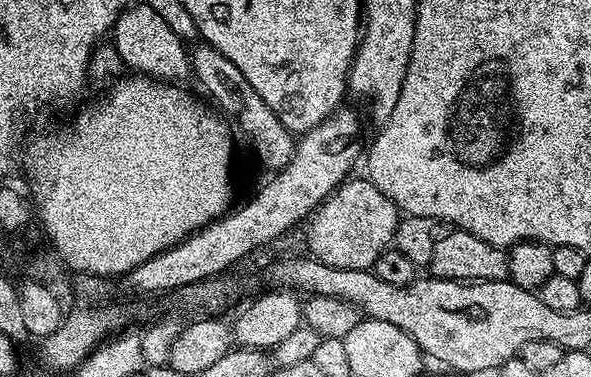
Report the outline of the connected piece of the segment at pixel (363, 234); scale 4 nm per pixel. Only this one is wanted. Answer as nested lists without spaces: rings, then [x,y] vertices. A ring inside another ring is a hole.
[[[365,177],[350,178],[312,212],[307,223],[308,254],[323,265],[331,265],[335,269],[368,271],[373,262],[394,242],[398,222],[397,207],[377,186]]]

